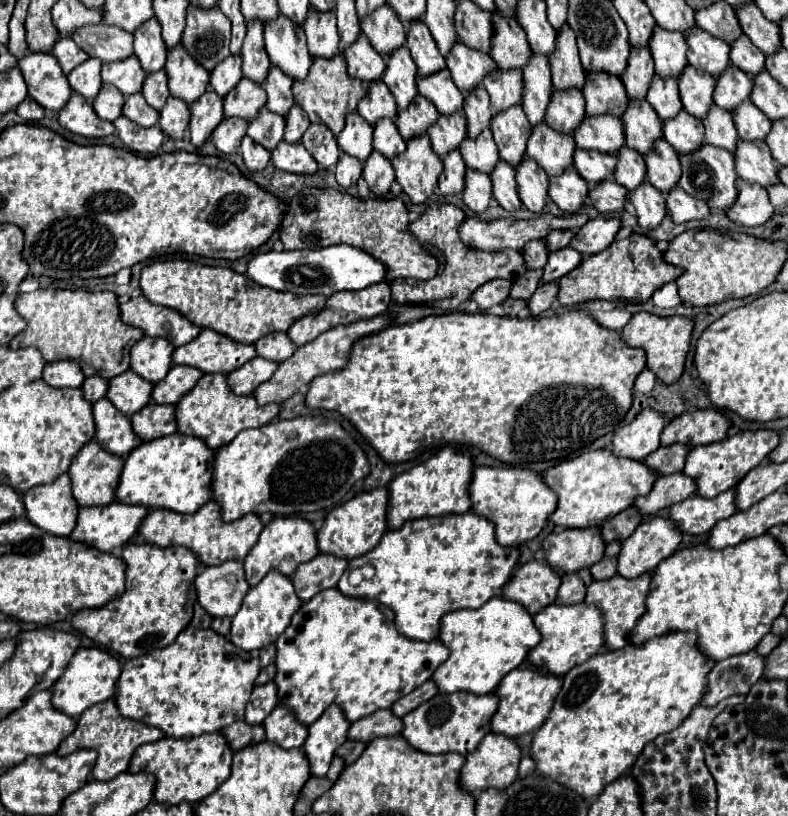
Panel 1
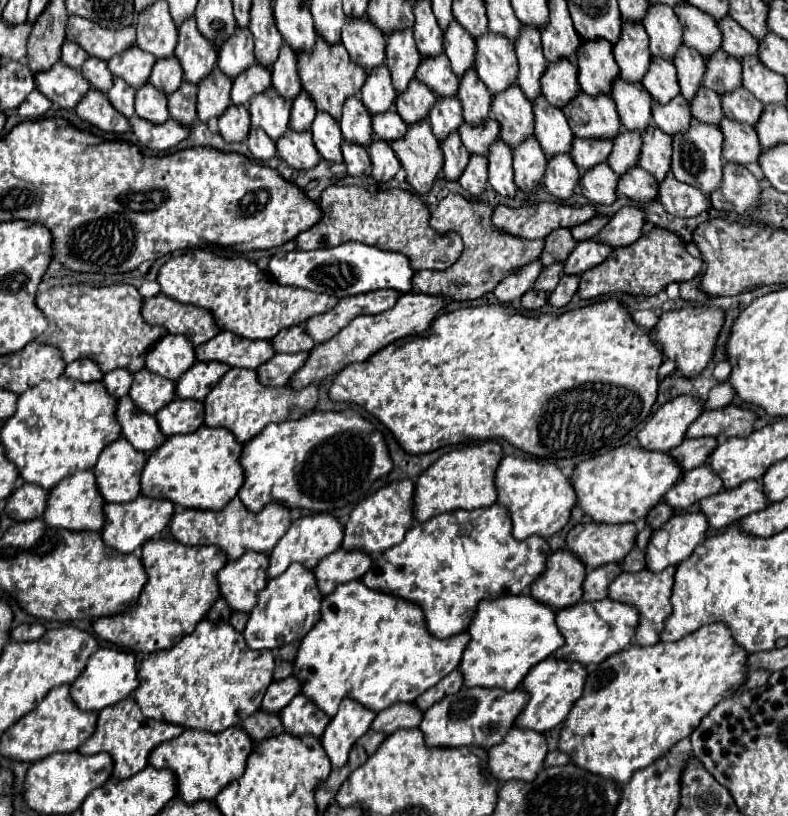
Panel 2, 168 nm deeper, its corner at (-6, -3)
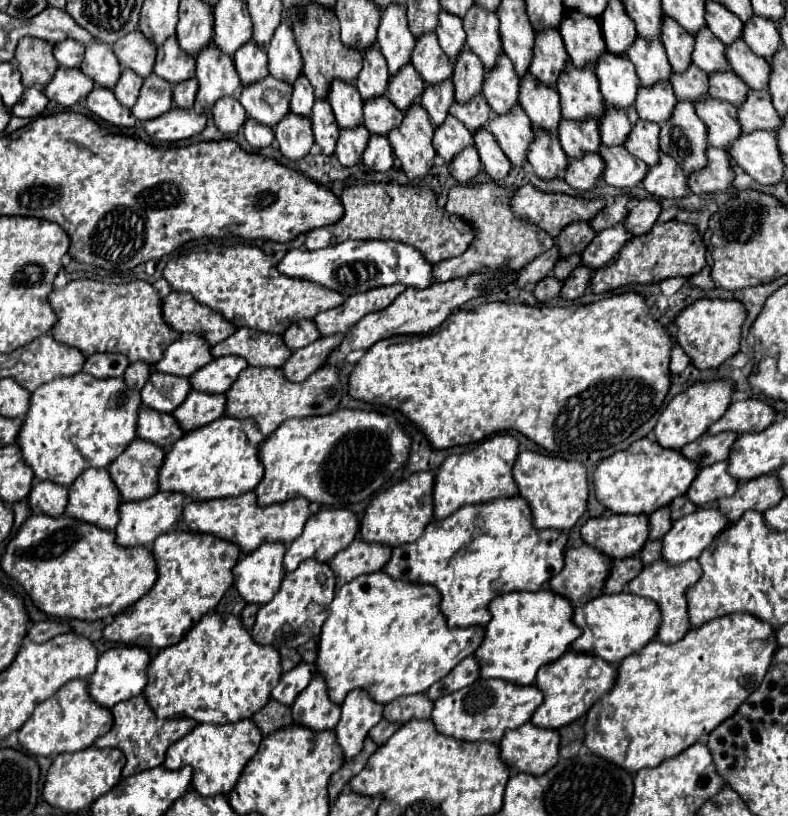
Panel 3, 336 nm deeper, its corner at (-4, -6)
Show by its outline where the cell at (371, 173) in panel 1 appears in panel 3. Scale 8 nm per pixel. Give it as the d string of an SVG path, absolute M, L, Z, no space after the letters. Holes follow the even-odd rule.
M370 135L368 147L364 149L362 161L366 167L374 171L390 171L392 169L392 147L388 143L388 137L384 135Z

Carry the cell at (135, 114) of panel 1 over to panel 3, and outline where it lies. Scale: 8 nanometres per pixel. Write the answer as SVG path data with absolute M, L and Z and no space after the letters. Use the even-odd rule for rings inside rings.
M148 75L142 85L140 97L132 107L132 113L138 121L148 121L164 115L172 109L172 85L158 75Z

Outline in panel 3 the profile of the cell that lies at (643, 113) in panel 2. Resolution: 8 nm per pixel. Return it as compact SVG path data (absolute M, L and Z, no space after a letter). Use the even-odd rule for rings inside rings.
M604 51L596 65L596 75L600 81L600 93L604 101L612 107L634 105L638 91L638 77L632 61L626 55L610 55Z

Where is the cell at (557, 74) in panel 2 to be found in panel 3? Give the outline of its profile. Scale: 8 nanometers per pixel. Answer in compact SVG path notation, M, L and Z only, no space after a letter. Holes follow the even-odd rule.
M536 31L530 73L538 81L554 87L566 61L568 61L568 53L564 49L564 41L562 41L560 33L544 31L544 35L540 35L540 31Z

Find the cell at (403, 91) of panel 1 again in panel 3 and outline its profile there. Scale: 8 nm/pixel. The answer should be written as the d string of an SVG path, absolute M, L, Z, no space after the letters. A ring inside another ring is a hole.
M392 3L382 9L382 21L378 27L376 41L380 45L380 53L388 61L390 75L394 75L402 65L410 61L416 39L406 23L406 7Z

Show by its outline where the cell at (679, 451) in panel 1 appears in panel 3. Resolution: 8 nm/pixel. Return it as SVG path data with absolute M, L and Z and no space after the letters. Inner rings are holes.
M732 431L718 433L718 435L704 433L700 439L682 447L682 453L690 459L698 459L702 465L714 465L718 461L728 459L728 451L730 451L732 443L736 441L736 437L738 437L738 433L732 433Z

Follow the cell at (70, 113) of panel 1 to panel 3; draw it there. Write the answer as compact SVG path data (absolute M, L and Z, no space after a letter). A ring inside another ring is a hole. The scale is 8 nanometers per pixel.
M94 87L86 99L86 107L94 115L98 115L100 119L104 119L112 125L122 125L122 127L134 127L136 125L136 117L132 115L132 111L128 107L120 105L120 101L116 99L112 89Z

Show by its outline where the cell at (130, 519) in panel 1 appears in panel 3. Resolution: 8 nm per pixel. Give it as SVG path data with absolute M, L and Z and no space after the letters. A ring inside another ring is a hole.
M164 491L156 493L150 499L142 501L128 501L120 505L120 523L116 527L116 543L122 547L134 547L134 545L148 545L154 543L158 535L166 533L182 521L184 511L184 495L164 495Z

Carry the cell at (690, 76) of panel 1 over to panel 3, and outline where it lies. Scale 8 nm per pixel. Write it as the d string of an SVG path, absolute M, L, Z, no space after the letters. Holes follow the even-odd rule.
M664 15L664 27L660 33L660 41L666 47L672 69L676 73L686 71L686 67L692 63L694 37L688 35L674 19L668 19L668 15Z

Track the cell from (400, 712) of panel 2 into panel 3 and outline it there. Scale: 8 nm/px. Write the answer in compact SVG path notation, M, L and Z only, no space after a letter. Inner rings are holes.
M404 695L384 707L384 717L392 719L392 711L398 709L400 723L406 723L410 719L430 719L432 707L434 707L434 701L430 701L428 695Z

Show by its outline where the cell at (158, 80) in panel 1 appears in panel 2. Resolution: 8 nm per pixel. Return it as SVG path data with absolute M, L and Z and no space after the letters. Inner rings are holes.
M176 56L166 58L166 60L158 60L154 64L152 74L150 74L150 84L154 84L154 88L164 92L166 96L170 96L176 88L180 88L182 68L180 68Z

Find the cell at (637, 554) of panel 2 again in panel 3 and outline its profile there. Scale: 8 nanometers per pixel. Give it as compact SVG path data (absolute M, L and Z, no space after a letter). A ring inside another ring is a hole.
M660 539L648 541L648 543L644 545L644 549L640 551L640 555L642 555L644 565L650 565L650 563L658 561L658 559L660 559Z

